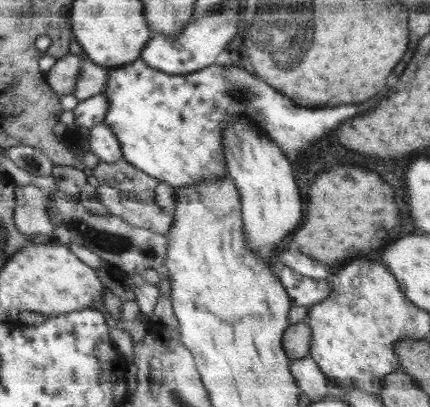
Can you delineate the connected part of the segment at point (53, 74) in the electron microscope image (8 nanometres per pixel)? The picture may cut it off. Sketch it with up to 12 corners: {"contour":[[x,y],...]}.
{"contour":[[84,52],[56,60],[46,74],[58,95],[73,94]]}

